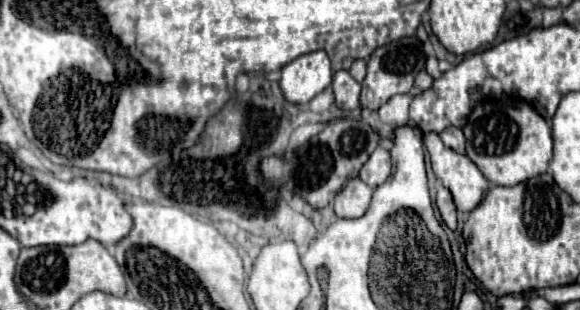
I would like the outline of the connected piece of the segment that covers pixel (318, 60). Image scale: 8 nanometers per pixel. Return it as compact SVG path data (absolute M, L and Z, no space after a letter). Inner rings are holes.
M310 52L298 56L282 68L280 90L292 104L306 104L332 82L330 60L326 52Z

